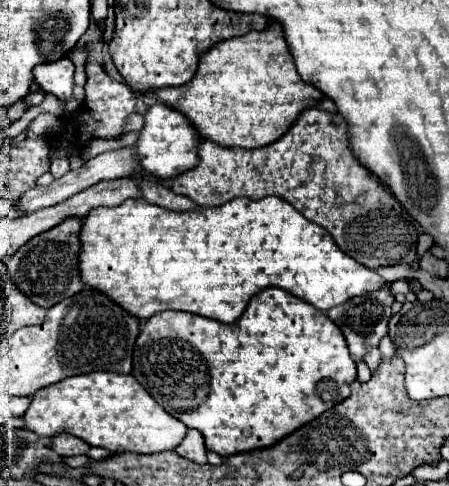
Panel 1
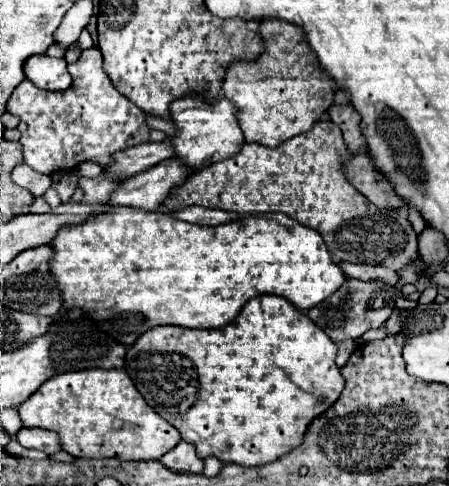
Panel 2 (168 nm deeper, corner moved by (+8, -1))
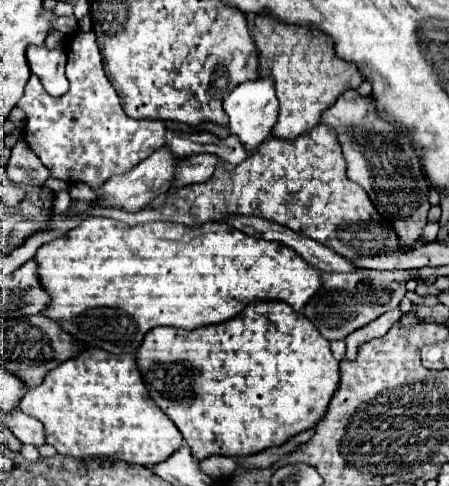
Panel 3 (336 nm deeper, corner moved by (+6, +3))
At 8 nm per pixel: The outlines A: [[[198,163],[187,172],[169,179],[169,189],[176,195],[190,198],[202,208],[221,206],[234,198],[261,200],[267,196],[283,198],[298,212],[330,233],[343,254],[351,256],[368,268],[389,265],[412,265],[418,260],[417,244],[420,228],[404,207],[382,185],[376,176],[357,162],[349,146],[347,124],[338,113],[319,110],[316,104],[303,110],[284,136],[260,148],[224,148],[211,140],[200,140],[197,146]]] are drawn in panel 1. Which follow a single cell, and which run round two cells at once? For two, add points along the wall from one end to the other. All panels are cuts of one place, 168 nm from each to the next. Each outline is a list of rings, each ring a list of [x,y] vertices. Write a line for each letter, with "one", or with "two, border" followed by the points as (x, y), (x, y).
A: one

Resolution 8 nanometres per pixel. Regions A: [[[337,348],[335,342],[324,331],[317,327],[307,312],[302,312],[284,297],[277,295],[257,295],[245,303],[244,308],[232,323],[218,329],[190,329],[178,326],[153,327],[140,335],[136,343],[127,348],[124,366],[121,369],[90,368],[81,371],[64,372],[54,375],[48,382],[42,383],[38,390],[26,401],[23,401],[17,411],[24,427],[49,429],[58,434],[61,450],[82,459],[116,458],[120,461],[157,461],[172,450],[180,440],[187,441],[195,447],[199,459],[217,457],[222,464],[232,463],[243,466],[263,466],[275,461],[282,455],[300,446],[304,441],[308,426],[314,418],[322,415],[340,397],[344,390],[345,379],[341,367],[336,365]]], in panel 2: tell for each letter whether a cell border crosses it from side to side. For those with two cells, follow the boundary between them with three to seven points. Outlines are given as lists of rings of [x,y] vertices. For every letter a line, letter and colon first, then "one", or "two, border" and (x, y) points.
A: two, border (123, 367), (144, 401), (175, 428), (181, 439)

